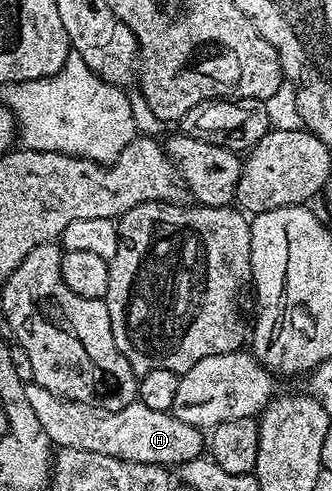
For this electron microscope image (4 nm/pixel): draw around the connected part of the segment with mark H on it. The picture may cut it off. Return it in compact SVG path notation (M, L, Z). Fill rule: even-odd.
M34 383L24 384L22 390L23 397L29 399L31 413L37 415L39 428L45 431L52 446L59 449L97 451L97 455L113 455L113 459L164 467L178 467L204 456L204 430L181 423L181 419L171 413L152 411L138 399L129 407L121 407L121 411L105 411L85 403L67 401Z

